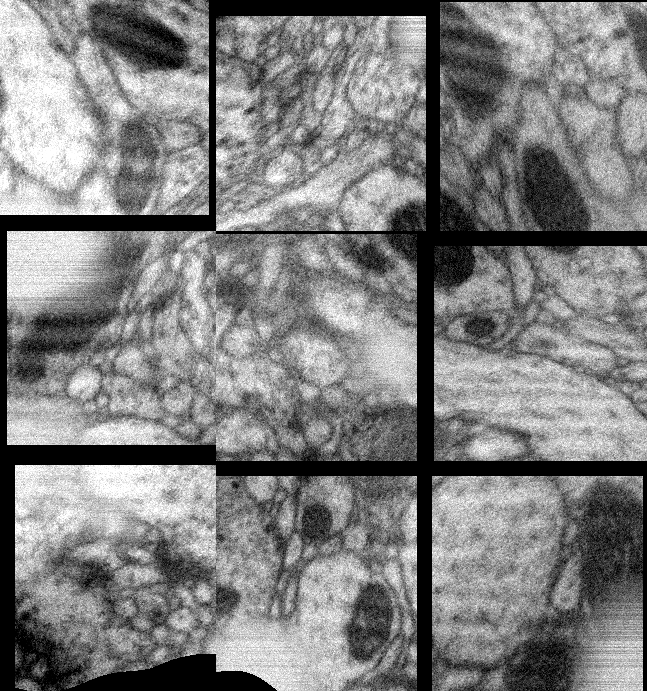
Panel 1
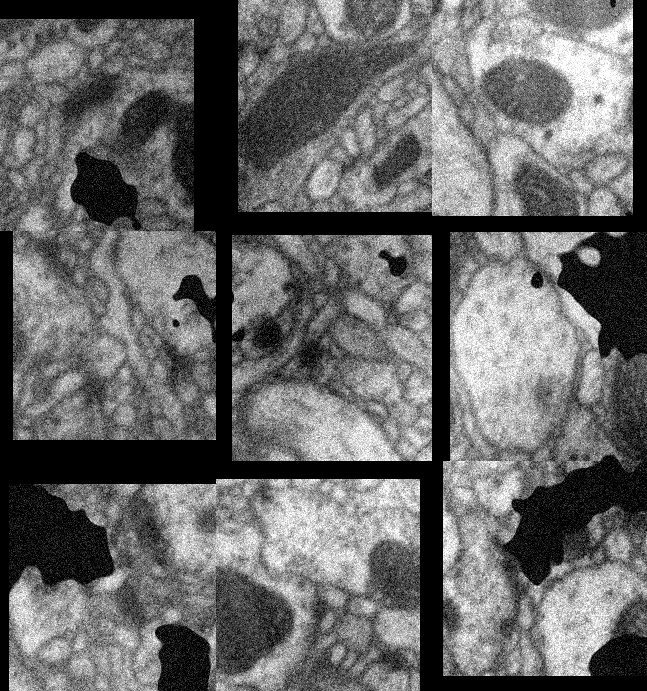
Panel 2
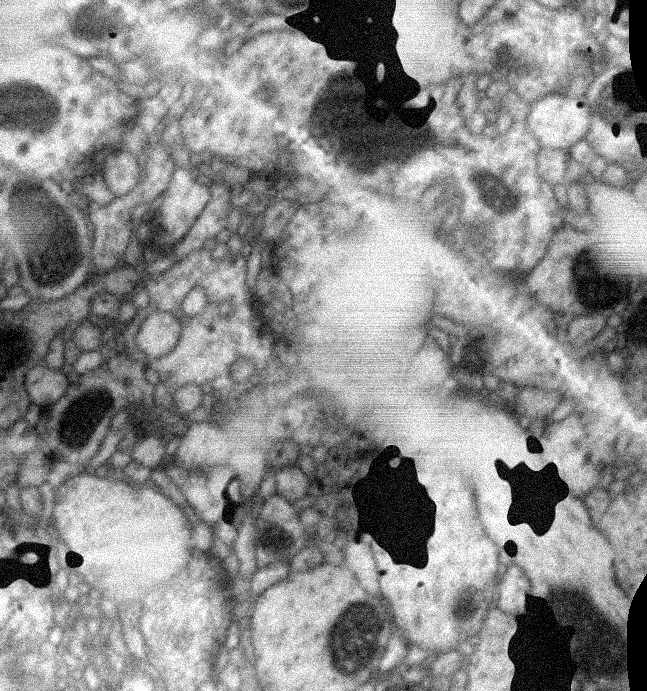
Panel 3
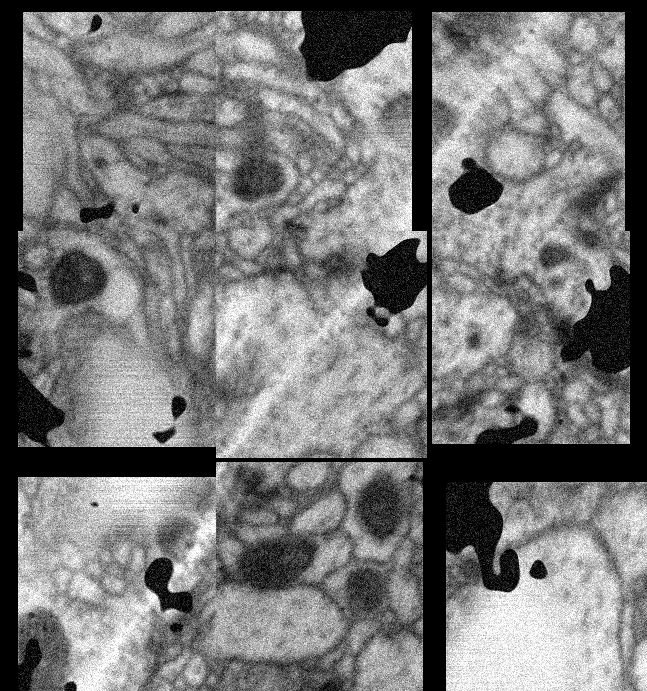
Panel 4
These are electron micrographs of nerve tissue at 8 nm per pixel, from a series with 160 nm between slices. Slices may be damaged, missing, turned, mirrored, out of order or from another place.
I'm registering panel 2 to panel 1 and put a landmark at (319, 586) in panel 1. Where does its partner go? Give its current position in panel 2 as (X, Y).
(569, 611)

